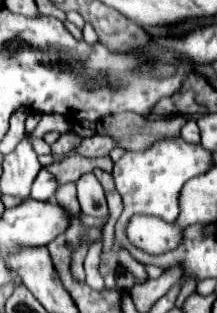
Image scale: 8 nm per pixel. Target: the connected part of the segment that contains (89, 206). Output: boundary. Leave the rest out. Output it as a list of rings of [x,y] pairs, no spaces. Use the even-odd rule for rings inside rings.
[[[86,173],[76,181],[78,187],[78,201],[80,207],[86,215],[94,215],[94,217],[104,217],[108,215],[108,207],[106,207],[106,197],[104,197],[104,189],[100,185],[100,181],[94,177],[94,173]]]

